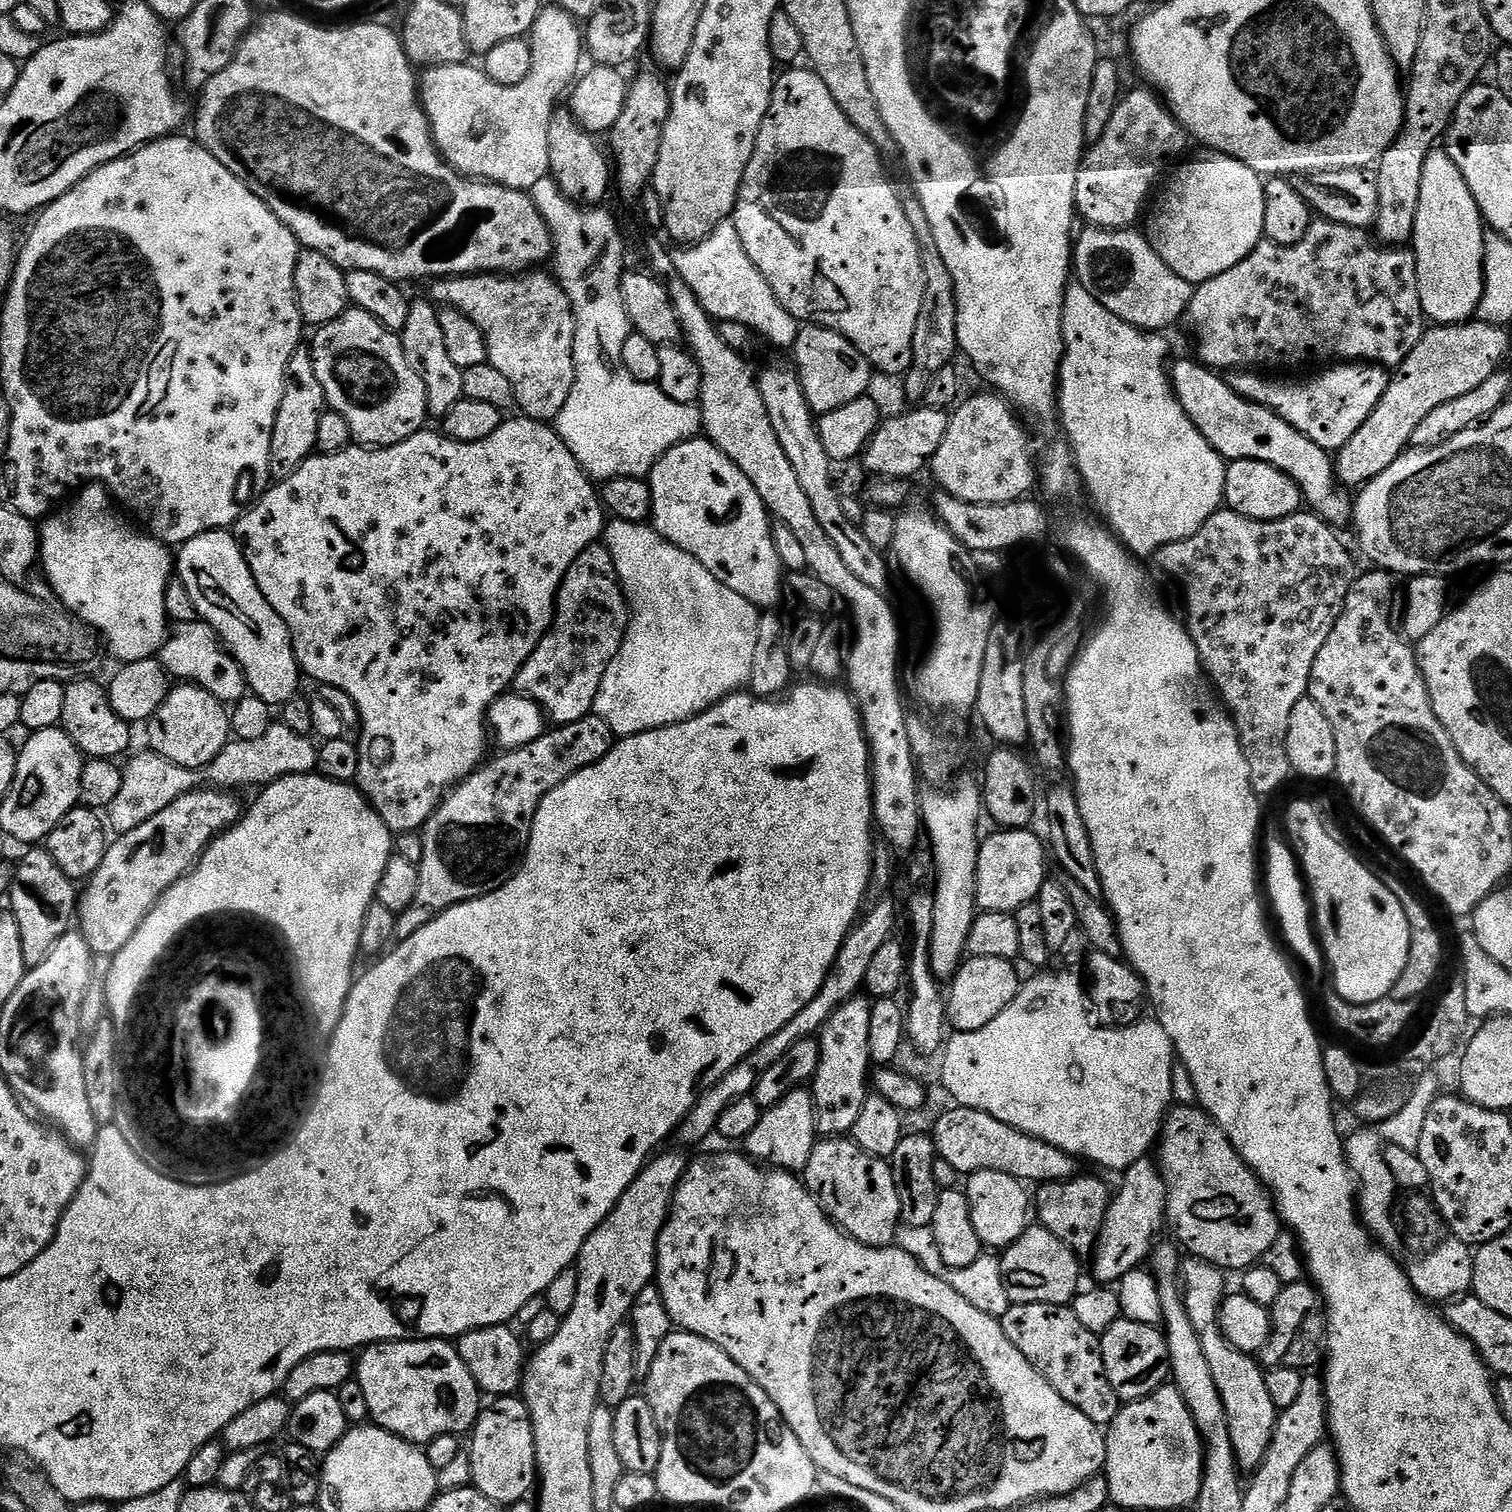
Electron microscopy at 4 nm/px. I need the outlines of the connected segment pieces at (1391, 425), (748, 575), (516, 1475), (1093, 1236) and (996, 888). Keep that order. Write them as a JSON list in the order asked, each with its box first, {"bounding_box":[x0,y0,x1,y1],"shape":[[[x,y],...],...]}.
[{"bounding_box":[1334,319,1508,486],"shape":[[[1473,319],[1467,324],[1441,324],[1432,326],[1410,350],[1410,354],[1395,369],[1389,379],[1388,389],[1382,394],[1378,406],[1366,418],[1366,422],[1334,456],[1334,471],[1341,485],[1363,486],[1386,470],[1412,443],[1412,435],[1422,418],[1470,390],[1478,390],[1486,378],[1501,367],[1508,352],[1507,327],[1487,324]]]},{"bounding_box":[647,438,786,609],"shape":[[[707,438],[687,440],[674,446],[658,463],[651,465],[650,472],[652,476],[647,477],[652,491],[650,524],[657,534],[702,562],[718,582],[734,590],[734,594],[742,594],[742,598],[755,604],[757,609],[775,609],[775,604],[786,593],[786,569],[775,548],[769,510],[758,490],[754,490],[750,478],[746,478],[746,474],[742,474],[742,470],[738,470],[738,466],[734,466],[734,462],[730,462],[730,458],[726,458],[726,454]]]},{"bounding_box":[466,1395,537,1506],"shape":[[[519,1395],[501,1396],[491,1403],[476,1420],[476,1427],[470,1433],[472,1449],[467,1449],[466,1455],[472,1467],[471,1487],[496,1504],[507,1506],[529,1499],[537,1487],[534,1426],[530,1410]]]},{"bounding_box":[1034,1174,1110,1258],"shape":[[[1081,1174],[1073,1180],[1059,1180],[1053,1184],[1041,1184],[1034,1192],[1034,1216],[1039,1227],[1050,1230],[1058,1242],[1066,1242],[1077,1258],[1093,1255],[1100,1231],[1106,1218],[1110,1188],[1096,1176]]]},{"bounding_box":[976,828,1046,914],"shape":[[[1014,828],[1011,830],[996,830],[993,836],[985,835],[980,845],[980,853],[978,854],[978,866],[976,867],[976,907],[982,912],[1011,912],[1015,914],[1022,906],[1033,903],[1037,894],[1042,890],[1046,879],[1046,873],[1044,873],[1044,852],[1046,856],[1046,844],[1043,839],[1040,840],[1035,836],[1035,831],[1026,828]]]}]

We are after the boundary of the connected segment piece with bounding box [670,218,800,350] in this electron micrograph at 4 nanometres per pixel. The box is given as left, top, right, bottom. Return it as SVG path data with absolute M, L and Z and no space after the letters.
M733 219L719 223L698 244L675 247L670 256L677 275L690 286L705 312L715 321L738 322L784 350L796 344L799 321L781 306L761 271L746 254Z

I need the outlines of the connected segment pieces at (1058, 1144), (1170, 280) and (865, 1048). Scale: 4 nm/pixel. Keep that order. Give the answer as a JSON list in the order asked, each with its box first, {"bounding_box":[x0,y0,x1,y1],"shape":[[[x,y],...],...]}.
[{"bounding_box":[943,971,1174,1170],"shape":[[[1045,971],[1043,974],[1036,974],[1033,980],[1025,979],[1020,986],[1020,992],[990,1026],[982,1026],[982,1030],[973,1032],[956,1032],[947,1041],[943,1049],[944,1056],[944,1088],[953,1096],[955,1103],[961,1108],[973,1108],[988,1112],[998,1122],[1006,1122],[1058,1150],[1068,1152],[1071,1156],[1079,1158],[1081,1161],[1093,1160],[1096,1164],[1101,1164],[1104,1168],[1117,1168],[1123,1170],[1134,1162],[1145,1159],[1148,1152],[1153,1151],[1160,1135],[1161,1127],[1165,1116],[1170,1111],[1172,1100],[1172,1060],[1174,1064],[1174,1049],[1172,1040],[1166,1034],[1164,1027],[1155,1019],[1141,1019],[1139,1022],[1129,1023],[1127,1026],[1103,1027],[1094,1025],[1088,1021],[1089,1005],[1086,1003],[1086,988],[1072,972],[1052,972]]]},{"bounding_box":[1072,226,1194,333],"shape":[[[1091,226],[1083,229],[1081,236],[1077,235],[1074,240],[1072,262],[1074,265],[1075,283],[1086,286],[1086,294],[1090,294],[1110,314],[1122,318],[1130,326],[1140,328],[1144,332],[1163,333],[1163,328],[1176,324],[1185,319],[1188,307],[1192,301],[1194,286],[1186,282],[1186,278],[1178,278],[1162,258],[1152,249],[1152,241],[1147,235],[1136,233],[1136,230],[1109,230],[1107,228],[1094,228]]]},{"bounding_box":[810,996,874,1138],"shape":[[[866,996],[852,997],[831,1015],[818,1034],[820,1046],[820,1065],[816,1075],[810,1081],[812,1101],[816,1107],[816,1131],[824,1138],[844,1138],[851,1133],[854,1122],[858,1122],[858,1114],[862,1106],[866,1106],[866,1098],[870,1094],[870,1069],[873,1067],[870,1042],[870,1026],[874,1011],[871,999]]]}]

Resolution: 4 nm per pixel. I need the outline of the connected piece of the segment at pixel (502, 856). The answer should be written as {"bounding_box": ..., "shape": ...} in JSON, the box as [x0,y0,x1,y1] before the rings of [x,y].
{"bounding_box":[395,714,613,939],"shape":[[[593,714],[578,722],[553,727],[526,746],[501,751],[501,756],[493,760],[491,757],[460,781],[440,801],[440,807],[420,832],[422,862],[418,865],[418,894],[397,915],[395,939],[410,938],[446,910],[506,886],[524,865],[542,798],[574,774],[606,758],[613,743],[610,726]]]}

